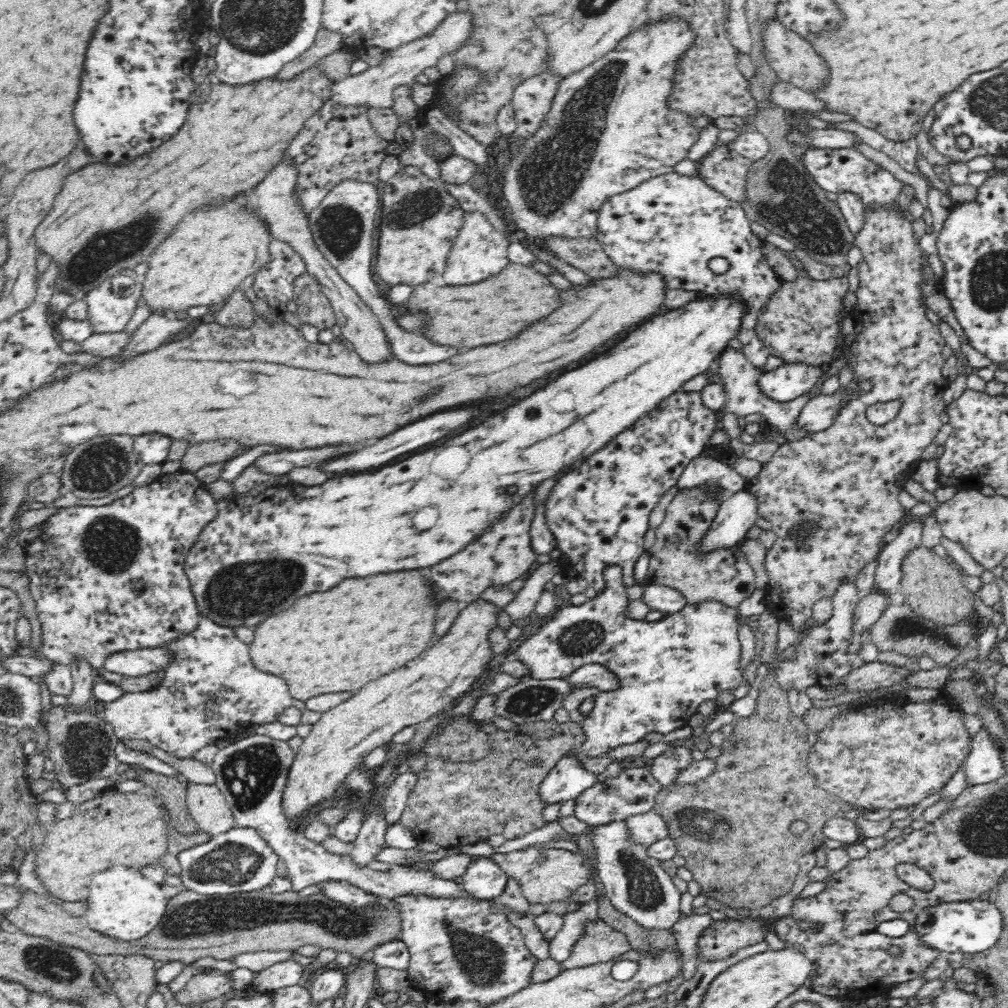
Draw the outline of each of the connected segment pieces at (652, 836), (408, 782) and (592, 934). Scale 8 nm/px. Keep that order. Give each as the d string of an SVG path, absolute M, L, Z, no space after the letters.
M655 809L649 810L644 814L631 816L625 822L629 831L628 839L634 841L634 843L644 845L646 848L654 844L654 842L669 836L666 822Z
M412 770L399 774L384 791L380 803L383 806L384 819L388 821L388 825L401 821L401 814L406 808L408 797L418 782L417 776L418 772Z
M600 919L592 920L584 924L584 932L572 946L570 956L561 962L561 967L570 970L608 962L630 949L626 935Z

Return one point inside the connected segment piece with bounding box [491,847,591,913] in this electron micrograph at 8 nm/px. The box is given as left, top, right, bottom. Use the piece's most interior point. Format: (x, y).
(545, 875)

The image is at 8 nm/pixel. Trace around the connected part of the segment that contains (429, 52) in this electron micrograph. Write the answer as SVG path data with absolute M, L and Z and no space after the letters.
M457 10L450 13L431 35L420 37L389 51L384 61L376 67L369 66L365 72L351 74L339 82L334 82L329 89L330 100L344 107L392 109L394 89L402 84L412 88L416 77L425 68L437 66L440 57L453 54L455 50L458 50L458 46L462 46L468 40L470 28L472 28L470 13L460 13Z

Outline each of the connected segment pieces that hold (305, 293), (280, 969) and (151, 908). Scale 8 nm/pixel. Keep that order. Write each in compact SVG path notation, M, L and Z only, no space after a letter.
M307 272L300 274L294 278L293 286L293 300L297 304L297 309L295 314L298 315L300 322L303 324L312 324L320 330L324 328L332 328L334 324L337 324L336 317L334 316L334 310L326 295L320 290L320 285L318 281L310 276Z
M288 959L276 962L269 968L258 972L250 986L254 991L264 993L265 991L275 992L279 988L297 985L302 974L302 966Z
M114 866L96 874L94 884L90 886L88 910L83 917L92 930L121 941L135 941L144 938L161 921L168 901L162 888L148 880L140 870Z

